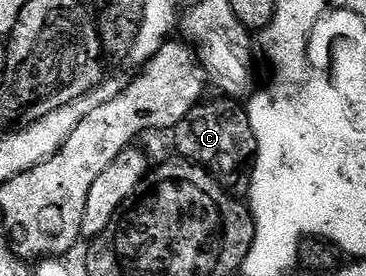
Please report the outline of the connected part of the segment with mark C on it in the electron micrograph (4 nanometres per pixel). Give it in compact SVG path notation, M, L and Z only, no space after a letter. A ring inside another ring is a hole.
M204 99L173 130L178 156L206 169L232 198L246 198L251 191L251 171L259 149L246 108L235 99Z

